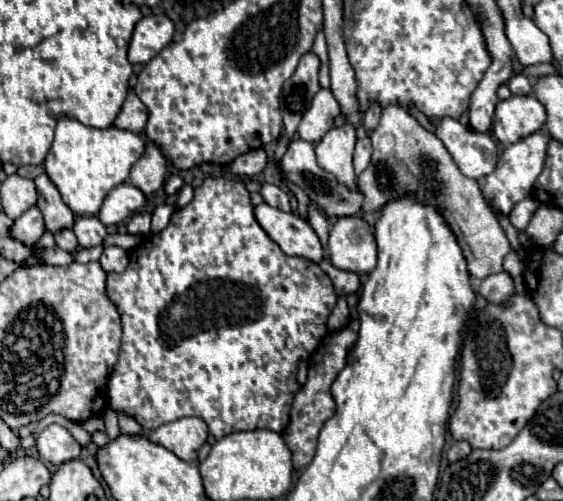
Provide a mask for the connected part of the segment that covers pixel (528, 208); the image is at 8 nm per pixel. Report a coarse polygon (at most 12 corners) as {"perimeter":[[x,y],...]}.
{"perimeter":[[527,196],[511,210],[509,218],[517,230],[529,224],[537,200]]}

